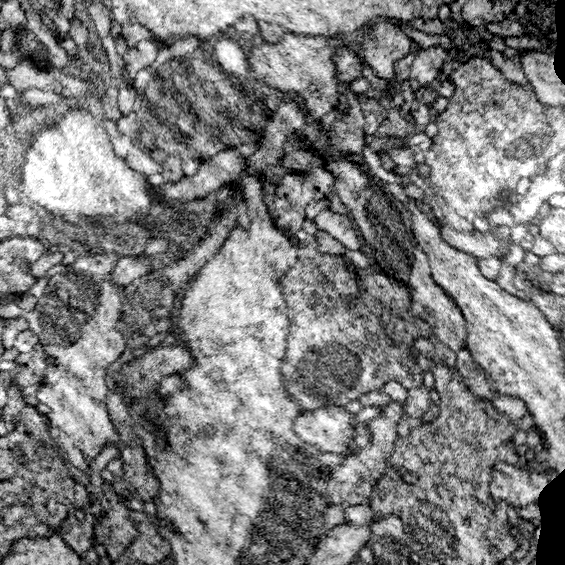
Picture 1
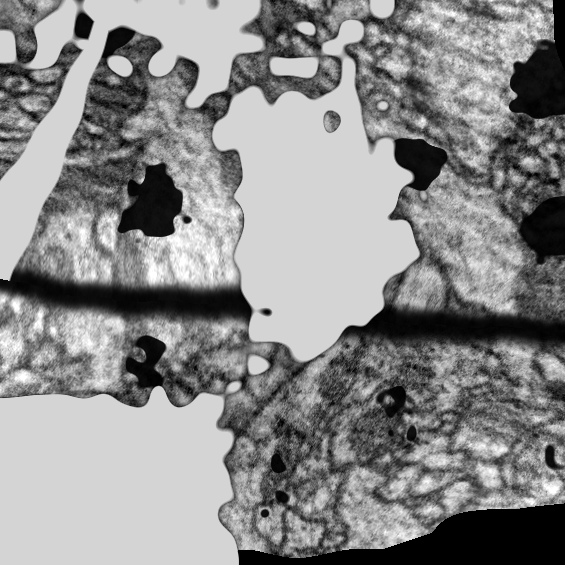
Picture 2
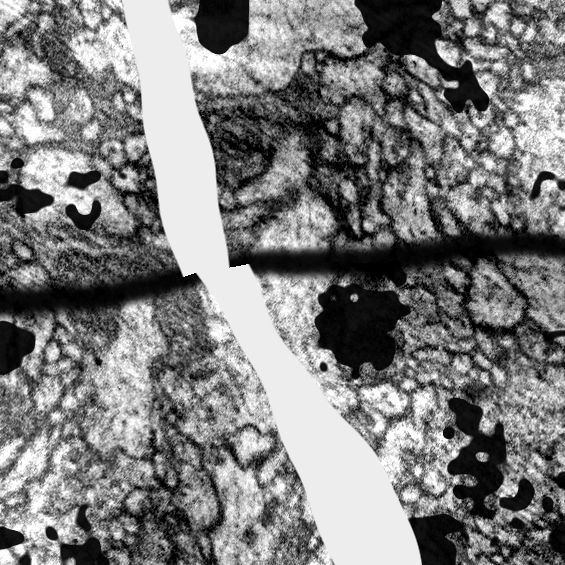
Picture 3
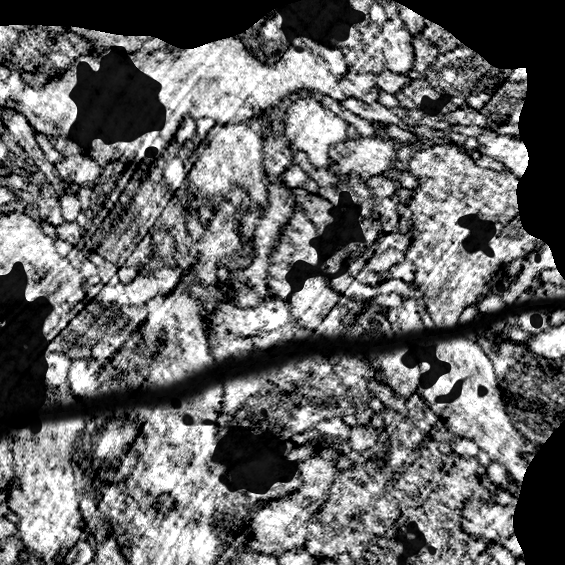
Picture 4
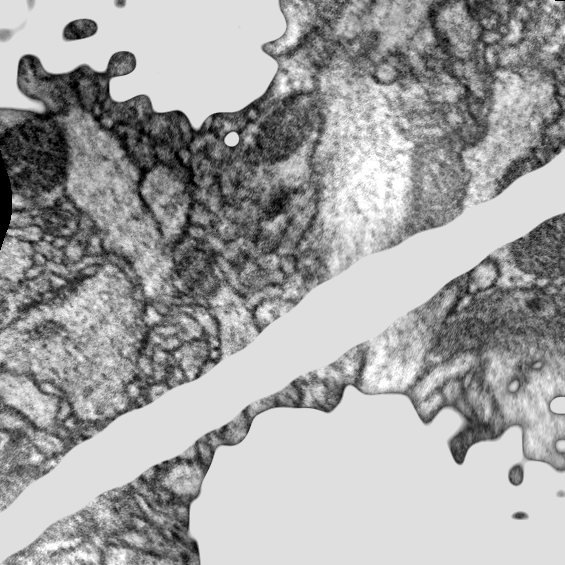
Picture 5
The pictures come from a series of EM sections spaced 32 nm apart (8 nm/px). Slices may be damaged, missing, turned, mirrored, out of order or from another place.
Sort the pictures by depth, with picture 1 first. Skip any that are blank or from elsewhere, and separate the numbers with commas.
1, 4, 5, 3, 2

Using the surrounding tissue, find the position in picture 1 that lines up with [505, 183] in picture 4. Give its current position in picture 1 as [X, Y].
[526, 103]

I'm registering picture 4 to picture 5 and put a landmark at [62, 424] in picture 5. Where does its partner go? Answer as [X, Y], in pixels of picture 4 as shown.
[466, 136]

